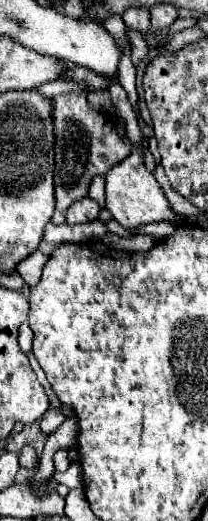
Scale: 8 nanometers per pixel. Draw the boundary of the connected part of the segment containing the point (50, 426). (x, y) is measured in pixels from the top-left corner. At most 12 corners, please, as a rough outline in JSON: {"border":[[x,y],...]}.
{"border":[[48,409],[40,427],[46,435],[62,425],[66,419],[62,411]]}

